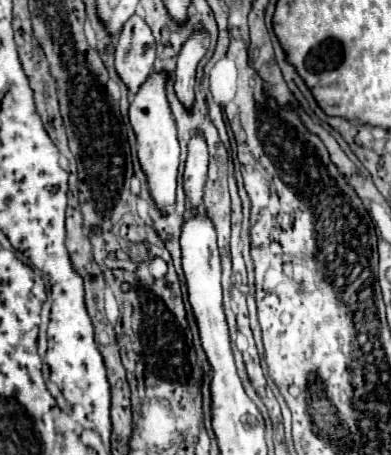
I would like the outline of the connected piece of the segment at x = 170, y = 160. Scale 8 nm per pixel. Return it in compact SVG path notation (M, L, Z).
M151 72L149 80L139 88L139 92L131 98L129 108L131 126L137 134L137 156L141 162L141 170L147 176L147 186L151 198L159 210L175 204L175 178L179 166L179 142L177 142L177 128L169 110L169 102L165 98L165 74Z

